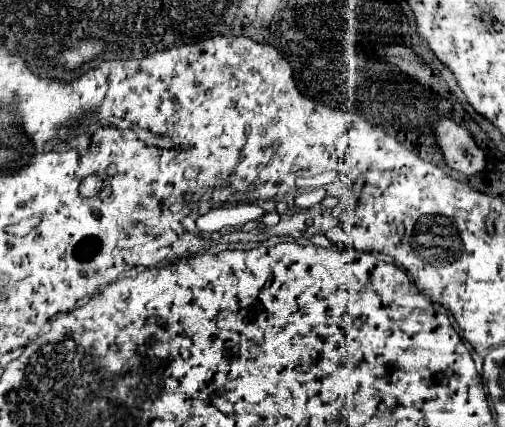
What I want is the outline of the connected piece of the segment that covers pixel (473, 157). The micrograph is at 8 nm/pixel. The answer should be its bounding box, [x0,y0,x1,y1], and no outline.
[432,119,484,177]

